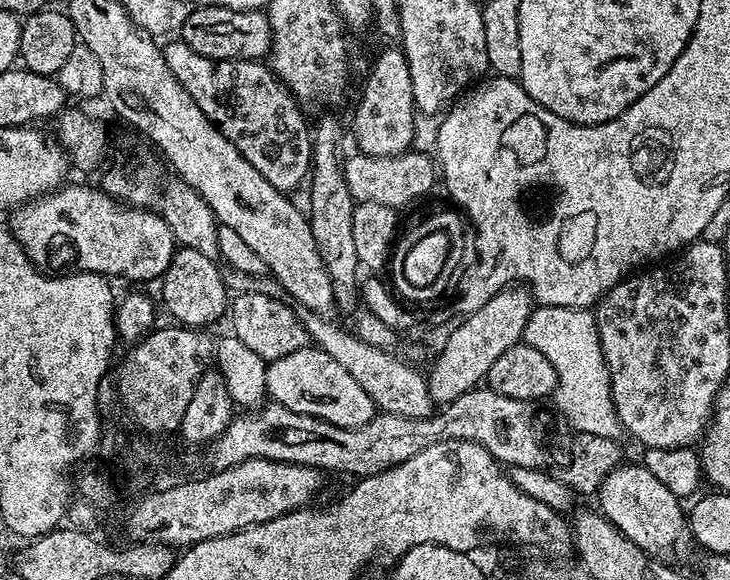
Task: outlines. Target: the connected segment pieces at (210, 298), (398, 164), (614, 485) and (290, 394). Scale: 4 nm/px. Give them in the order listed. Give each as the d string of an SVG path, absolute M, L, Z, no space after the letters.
M177 247L172 255L170 266L166 266L164 275L159 281L160 296L164 299L164 308L173 316L177 325L193 330L204 330L220 315L230 308L230 293L224 287L222 272L217 261L206 258L197 250Z
M409 150L397 156L355 155L349 155L344 161L344 181L357 202L379 202L381 206L403 210L438 184L437 165L433 157L423 151Z
M622 462L614 470L610 470L610 474L606 474L606 478L602 482L598 493L600 505L598 511L612 523L616 529L622 534L626 534L626 538L630 538L630 542L634 542L644 552L653 558L672 558L675 552L684 552L690 545L690 533L686 523L686 512L680 504L681 497L670 494L670 490L666 490L666 486L662 486L662 482L658 482L658 478L654 478L654 474L650 474L650 470L646 470L643 463L628 464Z
M315 346L294 350L294 354L286 354L286 358L271 361L266 367L266 386L267 395L275 403L286 406L286 410L322 418L334 426L366 426L366 422L370 422L370 418L374 418L378 411L370 394L366 394L366 390L354 382L354 377L338 366L330 354Z

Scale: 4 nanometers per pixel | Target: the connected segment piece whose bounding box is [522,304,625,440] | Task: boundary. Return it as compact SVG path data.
M545 304L533 307L522 340L523 343L532 344L534 350L539 350L549 360L550 366L554 366L554 401L572 430L598 434L611 440L620 440L625 435L610 394L608 367L598 338L596 318L589 309Z

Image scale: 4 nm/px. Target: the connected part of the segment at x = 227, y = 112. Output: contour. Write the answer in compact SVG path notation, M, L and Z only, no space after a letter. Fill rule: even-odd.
M179 38L168 43L163 45L162 51L166 66L170 66L174 78L178 78L186 94L190 94L190 98L198 102L198 110L202 110L202 114L210 118L210 122L223 136L234 142L242 158L246 158L246 162L250 162L250 166L254 166L254 170L258 170L258 174L262 174L262 178L266 178L270 186L274 186L279 192L292 194L303 180L305 183L309 179L312 166L310 124L304 121L304 116L300 113L301 105L292 91L272 73L267 63L260 60L211 60L198 54L198 50L190 50L190 46L186 46Z

